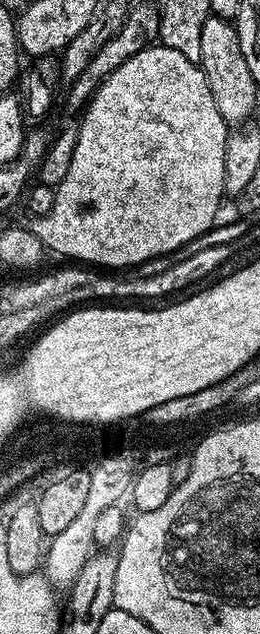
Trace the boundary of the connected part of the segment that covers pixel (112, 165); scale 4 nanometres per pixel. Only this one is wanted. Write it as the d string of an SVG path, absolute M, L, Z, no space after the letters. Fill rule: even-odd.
M161 43L148 44L129 59L125 59L121 67L114 69L105 80L100 81L99 88L91 94L90 101L82 110L82 117L83 122L77 125L77 143L73 147L73 163L69 163L69 171L65 171L59 184L54 186L55 199L51 210L43 216L36 216L29 225L33 235L41 239L44 250L51 252L52 249L63 257L72 257L75 260L72 262L90 263L95 267L139 265L142 261L163 257L166 253L171 253L174 249L197 240L202 233L207 235L212 232L215 216L219 213L219 204L225 199L225 151L229 127L225 119L221 119L221 111L217 111L217 103L213 103L213 91L209 91L209 83L205 79L202 68L196 62L185 59L185 55L181 55L181 51L173 51L173 47L165 47Z

